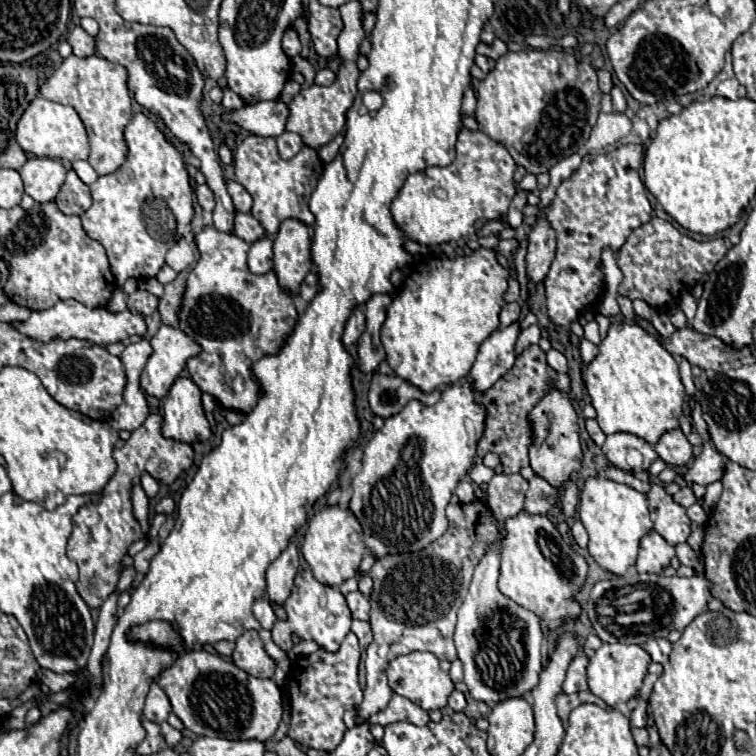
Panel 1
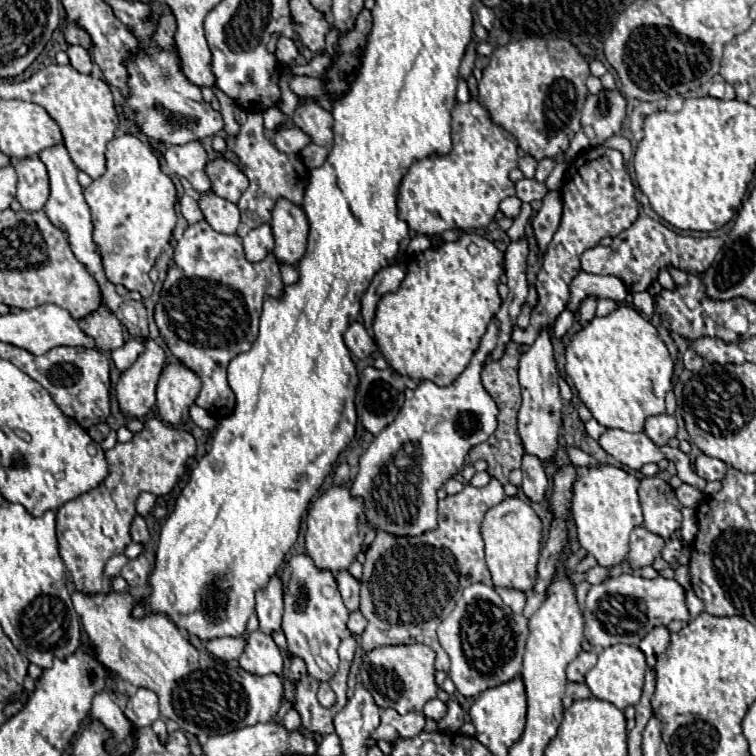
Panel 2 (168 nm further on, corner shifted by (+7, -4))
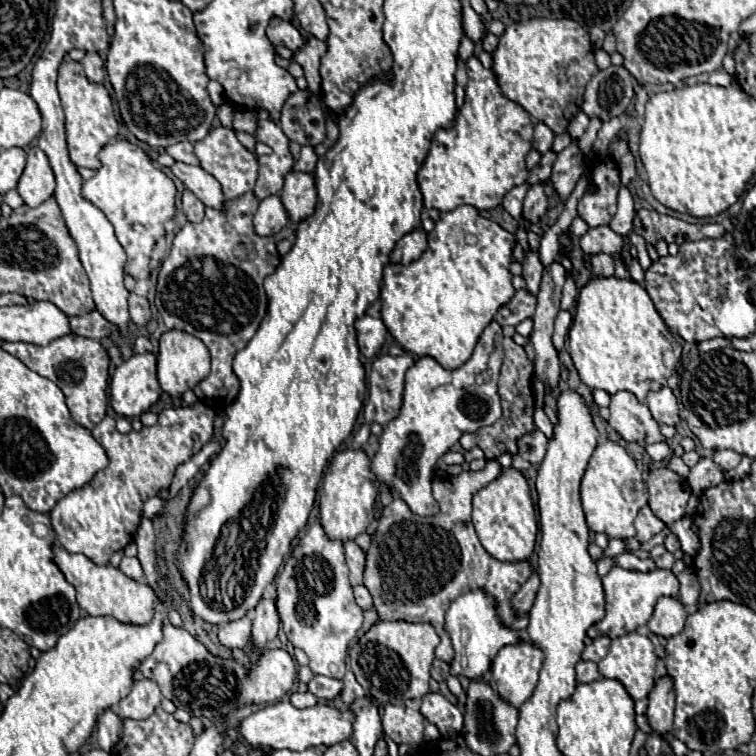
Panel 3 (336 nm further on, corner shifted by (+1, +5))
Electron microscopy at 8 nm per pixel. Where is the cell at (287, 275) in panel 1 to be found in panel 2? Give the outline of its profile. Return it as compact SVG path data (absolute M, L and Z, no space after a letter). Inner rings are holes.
M280 199L274 207L270 227L276 241L272 251L276 259L280 263L298 265L298 261L304 257L308 237L308 219L304 211L290 201Z

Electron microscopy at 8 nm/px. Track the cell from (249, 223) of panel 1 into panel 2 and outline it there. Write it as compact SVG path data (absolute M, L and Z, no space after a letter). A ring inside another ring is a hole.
M200 195L200 209L204 213L204 219L212 225L214 231L236 235L240 227L240 213L234 203L228 203L226 199L220 199L218 195Z

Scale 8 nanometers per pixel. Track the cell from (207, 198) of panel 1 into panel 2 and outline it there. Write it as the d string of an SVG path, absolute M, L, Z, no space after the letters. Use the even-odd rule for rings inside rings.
M184 195L182 199L180 199L180 211L182 211L182 215L186 217L186 221L192 225L192 223L198 223L204 215L202 215L202 211L200 211L200 207L196 207L196 199L194 197L190 197L190 195Z

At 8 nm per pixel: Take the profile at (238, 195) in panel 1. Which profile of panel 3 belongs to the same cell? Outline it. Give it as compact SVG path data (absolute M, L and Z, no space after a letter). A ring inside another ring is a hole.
M224 126L212 128L210 134L208 134L204 140L194 142L194 154L196 154L196 158L200 160L200 166L220 182L222 192L224 192L224 196L226 196L228 200L238 198L238 196L242 196L242 194L254 190L256 176L258 176L258 160L256 160L256 154L248 152L248 150L238 142L234 130L224 128Z

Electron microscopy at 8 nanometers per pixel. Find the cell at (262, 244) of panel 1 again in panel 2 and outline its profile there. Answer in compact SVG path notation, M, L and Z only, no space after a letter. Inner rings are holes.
M260 225L244 237L244 253L250 263L264 261L266 255L274 249L274 237L270 231L270 225Z

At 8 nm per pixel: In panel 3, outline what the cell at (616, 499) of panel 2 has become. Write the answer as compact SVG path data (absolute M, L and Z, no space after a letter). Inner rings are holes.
M606 440L596 446L588 468L580 482L580 500L586 514L588 528L592 532L604 532L610 538L632 538L636 536L634 518L638 510L648 502L646 482L636 466L636 460L614 440Z

